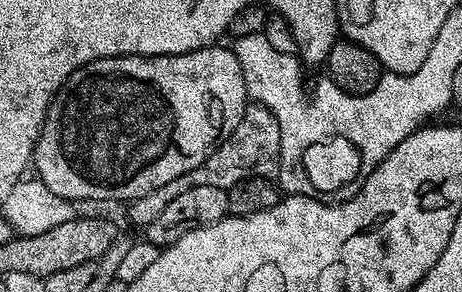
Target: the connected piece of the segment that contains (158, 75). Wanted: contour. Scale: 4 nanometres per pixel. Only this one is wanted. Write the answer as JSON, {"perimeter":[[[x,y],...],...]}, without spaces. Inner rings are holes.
{"perimeter":[[[223,44],[209,45],[206,49],[190,51],[189,53],[175,53],[169,57],[107,57],[86,63],[78,71],[74,71],[66,79],[66,83],[54,95],[54,99],[48,108],[46,119],[40,128],[40,134],[36,140],[36,149],[32,152],[31,164],[36,165],[35,176],[54,195],[73,203],[80,201],[124,201],[131,203],[142,195],[150,195],[158,187],[178,179],[178,175],[186,175],[194,171],[222,143],[232,134],[234,127],[242,119],[244,110],[250,104],[250,98],[246,91],[246,83],[242,79],[242,67],[238,67],[238,59],[231,48],[223,49]]]}

